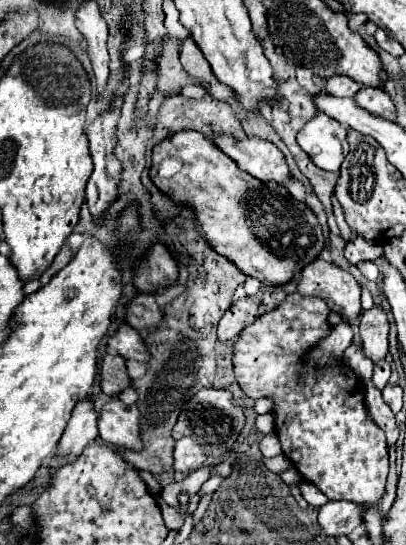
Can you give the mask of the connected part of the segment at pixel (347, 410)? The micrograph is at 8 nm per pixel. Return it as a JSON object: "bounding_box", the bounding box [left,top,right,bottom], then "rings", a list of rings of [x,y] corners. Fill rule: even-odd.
{"bounding_box":[233,293,389,509],"rings":[[[299,293],[287,295],[287,299],[271,313],[261,315],[253,325],[241,331],[239,341],[235,343],[233,353],[233,367],[235,377],[245,395],[251,399],[259,397],[273,397],[275,407],[275,433],[281,441],[283,453],[293,461],[297,471],[303,475],[305,481],[313,483],[321,489],[331,501],[347,499],[357,503],[363,509],[375,507],[383,499],[389,459],[387,459],[387,445],[385,433],[373,423],[365,407],[365,387],[363,381],[345,365],[339,369],[317,369],[313,371],[303,363],[303,353],[309,351],[319,339],[327,337],[329,323],[327,323],[329,307],[319,297],[301,297]]]}

